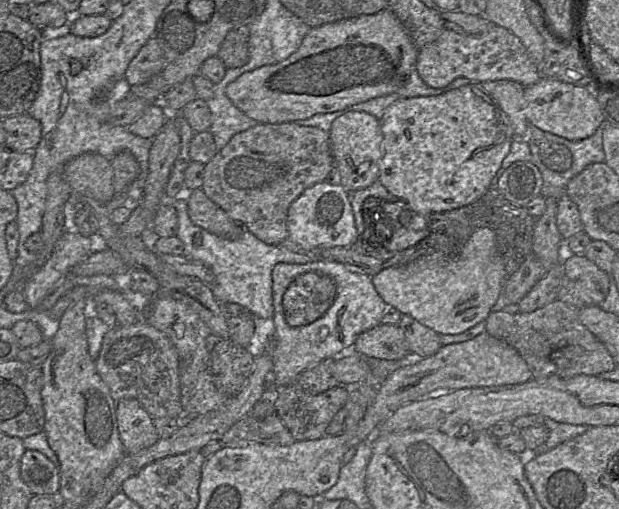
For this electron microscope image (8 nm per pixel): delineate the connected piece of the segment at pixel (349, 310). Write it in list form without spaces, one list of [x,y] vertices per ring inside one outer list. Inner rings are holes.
[[[315,261],[305,264],[278,263],[274,266],[272,377],[276,389],[292,385],[295,378],[307,368],[325,359],[338,358],[341,354],[350,351],[361,333],[381,323],[387,304],[377,293],[371,280],[372,276],[349,268],[334,261]]]

